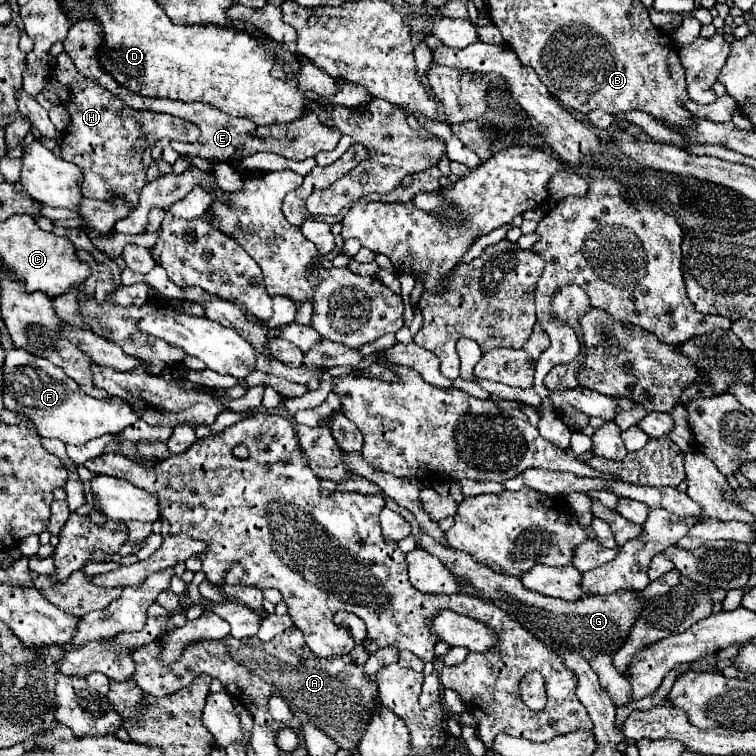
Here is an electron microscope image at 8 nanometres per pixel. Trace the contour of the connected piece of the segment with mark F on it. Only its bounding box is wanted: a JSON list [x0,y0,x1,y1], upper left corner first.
[3,349,139,445]

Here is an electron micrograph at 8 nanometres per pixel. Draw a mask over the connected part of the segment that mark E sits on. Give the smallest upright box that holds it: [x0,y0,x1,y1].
[113,85,341,163]

